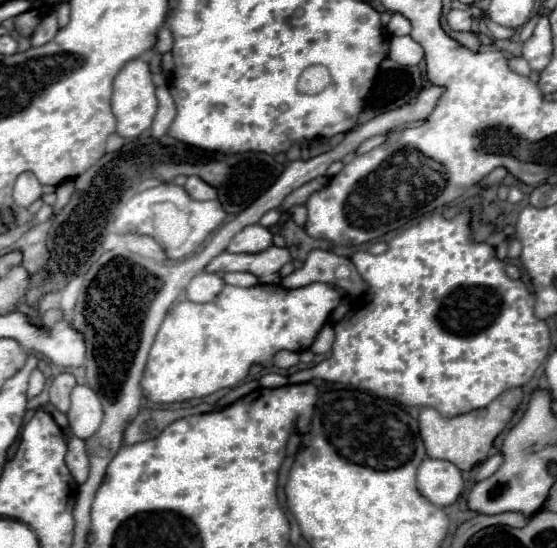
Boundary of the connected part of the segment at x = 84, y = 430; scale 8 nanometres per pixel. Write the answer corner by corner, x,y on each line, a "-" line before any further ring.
74,386
72,404
68,410
68,422
74,436
88,440
102,422
102,408
98,396
88,386

